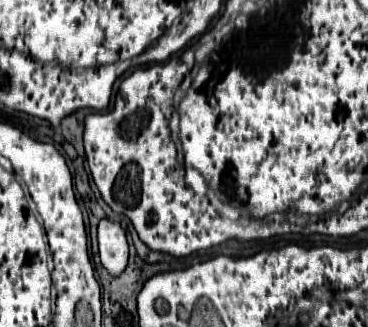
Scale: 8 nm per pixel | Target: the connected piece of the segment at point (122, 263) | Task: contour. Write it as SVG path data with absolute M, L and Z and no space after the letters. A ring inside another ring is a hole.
M102 220L98 226L98 248L100 262L110 276L120 276L128 264L128 242L126 232L120 224Z

